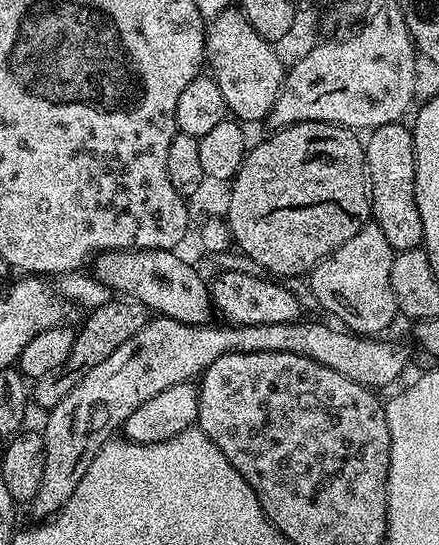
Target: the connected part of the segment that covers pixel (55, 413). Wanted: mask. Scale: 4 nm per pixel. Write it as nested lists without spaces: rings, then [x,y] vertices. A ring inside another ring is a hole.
[[[164,316],[154,317],[146,322],[143,328],[139,328],[139,332],[135,332],[135,336],[131,336],[131,340],[119,344],[119,348],[115,348],[115,352],[111,352],[111,356],[107,356],[103,364],[95,364],[95,368],[88,370],[79,384],[75,384],[75,388],[71,388],[71,392],[67,392],[67,396],[63,396],[63,400],[59,400],[59,404],[48,411],[46,418],[49,419],[43,427],[47,461],[43,464],[43,484],[39,484],[39,492],[31,503],[33,514],[37,517],[34,519],[48,520],[54,517],[63,508],[63,504],[71,500],[71,492],[75,492],[79,480],[83,480],[83,472],[91,468],[91,460],[95,460],[99,448],[103,448],[103,444],[116,435],[113,434],[116,430],[118,433],[124,427],[127,416],[131,416],[131,412],[135,412],[139,404],[147,404],[151,396],[159,396],[159,392],[171,388],[171,384],[196,379],[204,374],[208,366],[220,359],[217,358],[220,354],[225,354],[228,350],[234,350],[237,354],[294,354],[297,360],[318,362],[339,372],[339,376],[347,376],[347,380],[355,380],[370,388],[391,385],[404,372],[405,365],[409,362],[408,352],[397,342],[381,342],[385,340],[377,336],[354,334],[336,325],[328,326],[325,322],[305,321],[225,328],[229,330],[212,330],[212,325],[209,324],[192,326]]]

